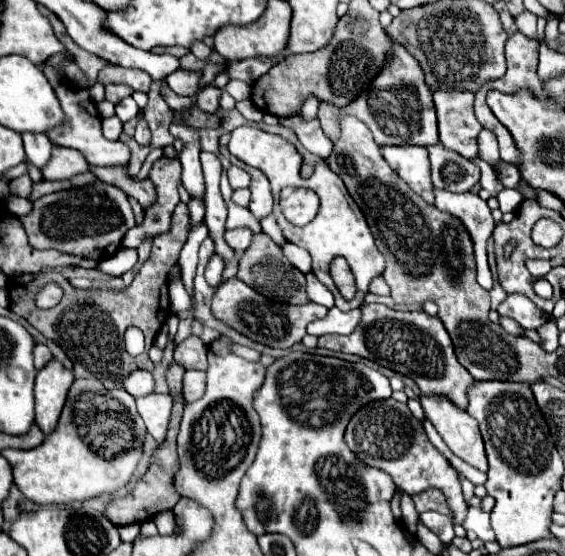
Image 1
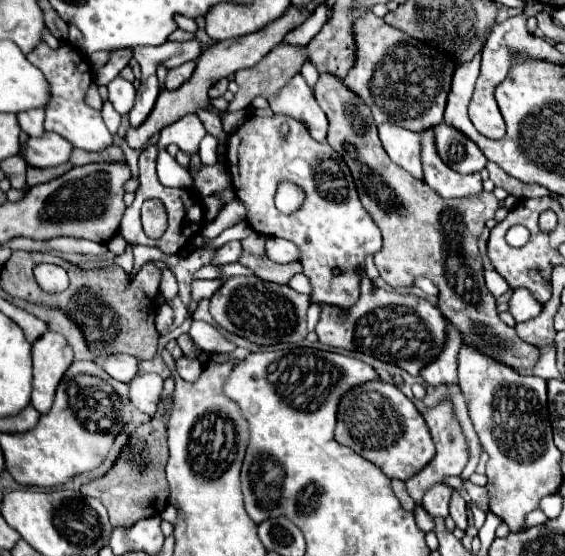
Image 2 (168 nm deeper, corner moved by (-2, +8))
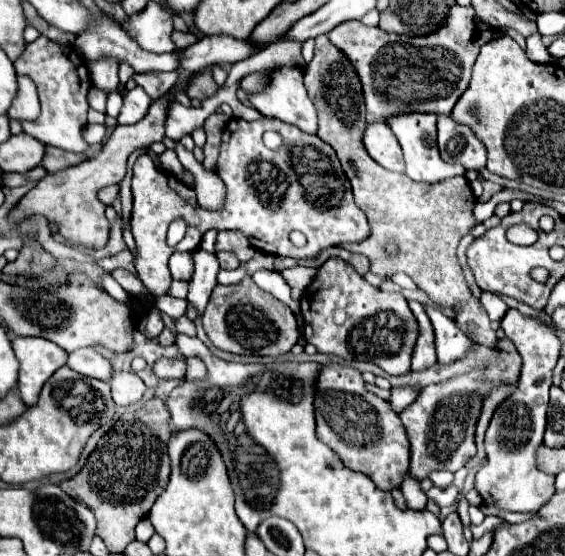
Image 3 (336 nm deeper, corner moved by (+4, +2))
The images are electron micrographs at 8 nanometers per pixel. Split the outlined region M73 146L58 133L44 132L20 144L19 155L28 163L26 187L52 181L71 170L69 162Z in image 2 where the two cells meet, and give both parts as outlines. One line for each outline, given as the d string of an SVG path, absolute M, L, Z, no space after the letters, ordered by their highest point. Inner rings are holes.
M44 132L20 144L19 155L30 167L46 169L69 162L73 146L58 133Z
M61 163L61 165L56 165L56 167L48 167L46 169L40 169L37 167L27 167L26 172L26 187L31 188L36 185L47 183L52 181L61 175L65 175L67 171L71 170L72 163Z

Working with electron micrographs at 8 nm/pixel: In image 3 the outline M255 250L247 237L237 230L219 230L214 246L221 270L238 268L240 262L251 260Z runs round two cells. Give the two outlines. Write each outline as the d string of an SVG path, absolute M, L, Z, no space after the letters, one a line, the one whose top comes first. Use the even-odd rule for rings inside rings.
M219 230L214 246L214 252L233 252L240 262L251 260L255 250L247 237L237 230Z
M216 252L221 270L233 270L239 267L240 261L233 252Z

